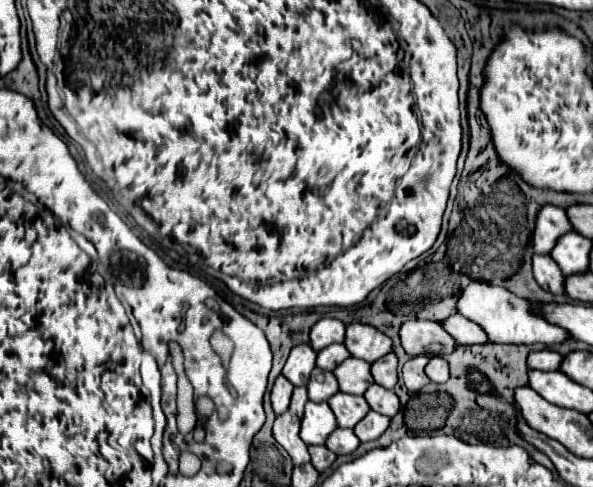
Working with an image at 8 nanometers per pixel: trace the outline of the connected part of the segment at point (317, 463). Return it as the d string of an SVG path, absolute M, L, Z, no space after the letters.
M310 445L308 451L310 451L312 463L314 463L314 467L316 467L318 471L328 469L328 467L336 461L336 455L334 455L328 447L324 447L324 445Z

